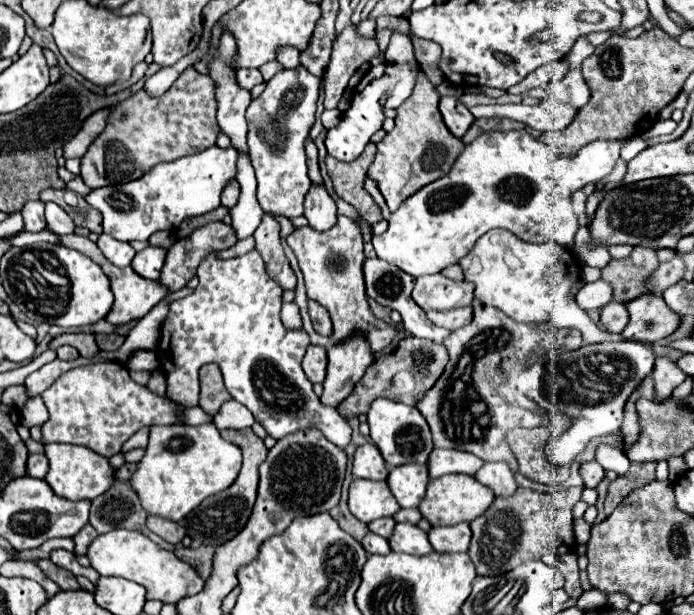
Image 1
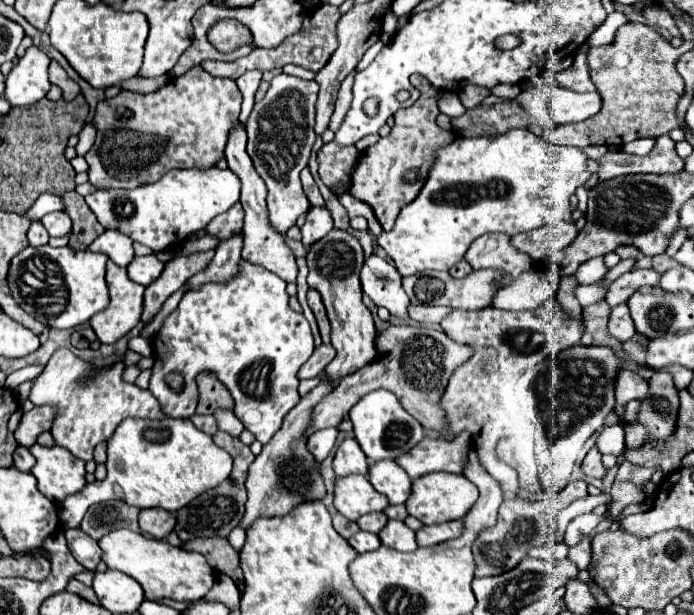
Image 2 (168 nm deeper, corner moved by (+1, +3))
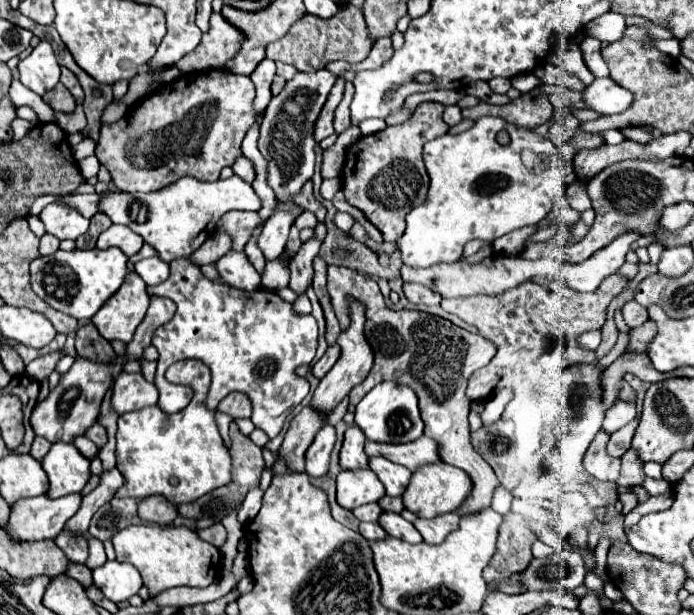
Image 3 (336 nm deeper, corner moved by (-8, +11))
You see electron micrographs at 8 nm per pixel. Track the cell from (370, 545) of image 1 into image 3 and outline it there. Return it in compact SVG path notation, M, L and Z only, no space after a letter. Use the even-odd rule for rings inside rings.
M359 523L359 533L367 539L367 541L377 541L377 539L385 539L387 533L381 525L377 523Z

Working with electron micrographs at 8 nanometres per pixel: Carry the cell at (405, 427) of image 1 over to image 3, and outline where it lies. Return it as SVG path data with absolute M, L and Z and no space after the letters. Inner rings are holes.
M383 381L375 385L355 409L355 425L361 427L365 437L375 443L409 443L423 435L423 421L417 409L417 395L407 385Z

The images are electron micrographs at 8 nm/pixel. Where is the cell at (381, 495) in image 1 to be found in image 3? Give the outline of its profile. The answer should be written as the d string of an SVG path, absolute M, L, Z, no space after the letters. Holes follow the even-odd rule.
M371 469L341 471L337 475L337 503L349 511L365 503L375 503L383 495L385 487Z

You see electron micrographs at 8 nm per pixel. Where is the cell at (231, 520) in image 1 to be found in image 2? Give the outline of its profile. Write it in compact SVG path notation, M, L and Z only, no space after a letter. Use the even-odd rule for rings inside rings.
M218 431L212 435L214 443L228 451L230 457L234 459L234 467L232 467L232 473L230 477L220 483L218 487L202 493L200 497L196 497L194 501L190 501L190 505L182 507L182 525L178 523L180 519L176 517L176 525L178 529L186 529L190 535L194 537L228 537L228 533L242 521L244 517L244 505L246 505L246 487L244 487L244 481L246 481L246 473L248 473L248 465L254 461L254 455L250 451L250 447L242 445L238 437L232 437L224 431Z

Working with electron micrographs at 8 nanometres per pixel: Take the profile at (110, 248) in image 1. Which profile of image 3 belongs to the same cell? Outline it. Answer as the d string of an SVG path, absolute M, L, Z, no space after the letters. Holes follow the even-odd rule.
M111 225L97 239L97 247L99 249L119 247L127 257L135 255L141 249L141 245L143 245L143 237L139 237L135 231L127 229L125 225Z

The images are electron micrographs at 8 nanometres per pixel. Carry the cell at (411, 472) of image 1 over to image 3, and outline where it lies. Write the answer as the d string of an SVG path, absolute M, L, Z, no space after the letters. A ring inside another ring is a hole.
M369 457L369 467L379 477L379 481L385 485L389 497L401 497L411 481L411 471L391 463L385 457Z

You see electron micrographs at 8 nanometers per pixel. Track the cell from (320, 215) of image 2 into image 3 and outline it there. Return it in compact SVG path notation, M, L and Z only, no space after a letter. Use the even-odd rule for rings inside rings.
M319 221L313 231L315 231L315 235L301 245L301 249L295 253L295 257L291 259L291 265L289 265L291 267L289 287L297 293L305 293L305 289L309 287L309 283L313 279L313 265L311 263L317 257L319 247L327 235L327 225Z

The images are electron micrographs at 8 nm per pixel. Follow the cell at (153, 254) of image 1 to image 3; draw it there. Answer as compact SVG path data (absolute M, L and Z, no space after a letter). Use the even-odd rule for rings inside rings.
M155 255L155 257L149 257L149 259L135 263L135 271L147 285L159 285L169 277L169 263L161 261Z

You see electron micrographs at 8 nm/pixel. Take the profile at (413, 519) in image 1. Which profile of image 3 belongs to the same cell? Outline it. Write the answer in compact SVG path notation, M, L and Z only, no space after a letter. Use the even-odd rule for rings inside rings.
M385 495L385 497L379 501L379 505L381 505L385 511L395 511L395 513L401 513L401 511L405 509L401 497L389 497L389 495Z

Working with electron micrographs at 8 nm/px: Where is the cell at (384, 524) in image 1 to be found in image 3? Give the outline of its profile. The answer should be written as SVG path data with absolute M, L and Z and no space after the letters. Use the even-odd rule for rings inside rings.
M369 503L369 505L361 505L361 507L353 509L353 513L355 513L355 517L359 521L371 521L371 523L375 523L381 517L383 509L381 509L379 503Z

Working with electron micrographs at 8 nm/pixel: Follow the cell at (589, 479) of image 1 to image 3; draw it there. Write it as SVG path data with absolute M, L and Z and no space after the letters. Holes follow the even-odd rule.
M599 431L597 437L593 439L593 443L589 445L585 459L583 459L583 467L597 479L601 481L617 481L619 473L621 473L621 461L611 457L607 453L607 441L609 441L609 433Z

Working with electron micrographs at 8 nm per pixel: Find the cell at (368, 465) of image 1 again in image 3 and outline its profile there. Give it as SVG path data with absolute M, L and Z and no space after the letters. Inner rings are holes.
M351 425L345 431L345 441L339 453L341 469L365 469L369 467L369 457L363 451L365 447L365 435L357 425Z

